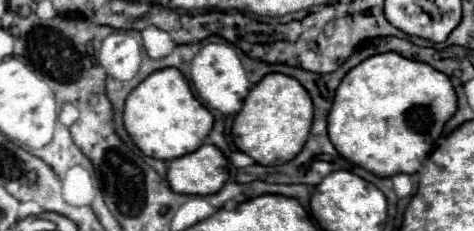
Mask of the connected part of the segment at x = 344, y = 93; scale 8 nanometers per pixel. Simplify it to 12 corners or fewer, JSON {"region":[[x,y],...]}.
{"region":[[396,52],[340,82],[328,134],[380,178],[414,174],[458,98]]}

